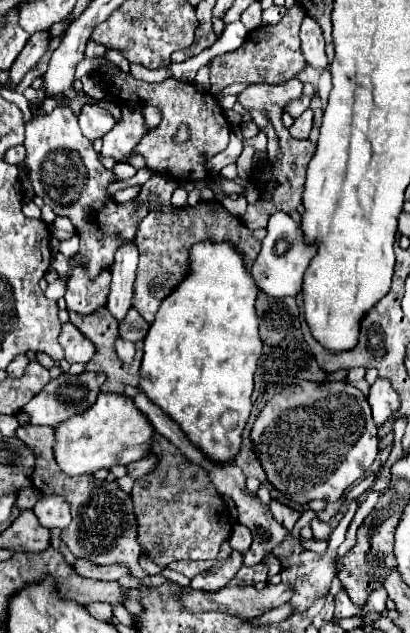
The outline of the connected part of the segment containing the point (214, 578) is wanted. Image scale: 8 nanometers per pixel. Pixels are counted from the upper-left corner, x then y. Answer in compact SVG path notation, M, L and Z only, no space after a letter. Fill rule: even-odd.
M236 549L230 553L228 559L220 561L216 567L212 567L210 571L198 573L192 581L190 587L192 589L202 589L202 591L216 591L220 587L224 587L234 575L236 571L242 567L242 553L238 553Z

